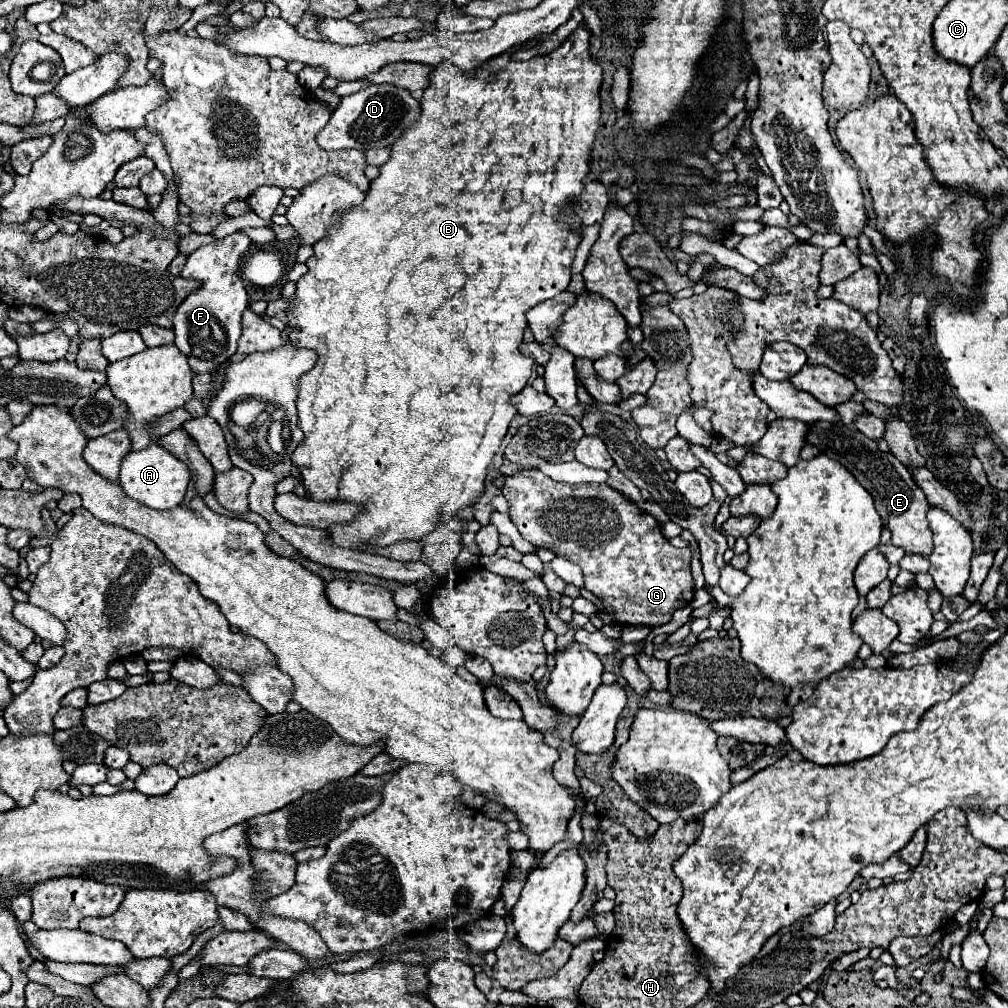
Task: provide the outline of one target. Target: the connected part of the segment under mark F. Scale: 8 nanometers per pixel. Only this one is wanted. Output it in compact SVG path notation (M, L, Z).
M235 232L213 240L211 244L201 246L191 256L187 256L181 276L201 282L201 288L191 292L177 308L173 316L173 332L175 346L187 356L193 372L211 372L235 354L237 338L241 336L241 314L249 306L245 282L237 272L249 246L249 236Z

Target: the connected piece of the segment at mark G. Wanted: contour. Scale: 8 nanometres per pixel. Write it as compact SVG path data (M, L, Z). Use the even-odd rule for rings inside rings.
M527 470L505 480L503 496L511 506L509 516L521 536L533 546L549 548L557 556L581 566L585 588L605 604L605 610L621 626L663 626L677 608L683 608L693 600L691 548L671 546L661 534L661 524L651 514L607 484L561 484L539 470Z

